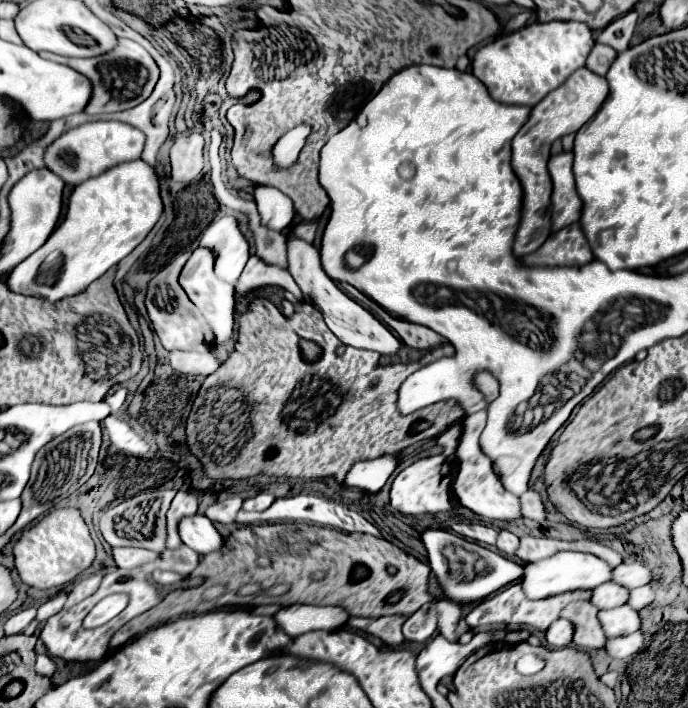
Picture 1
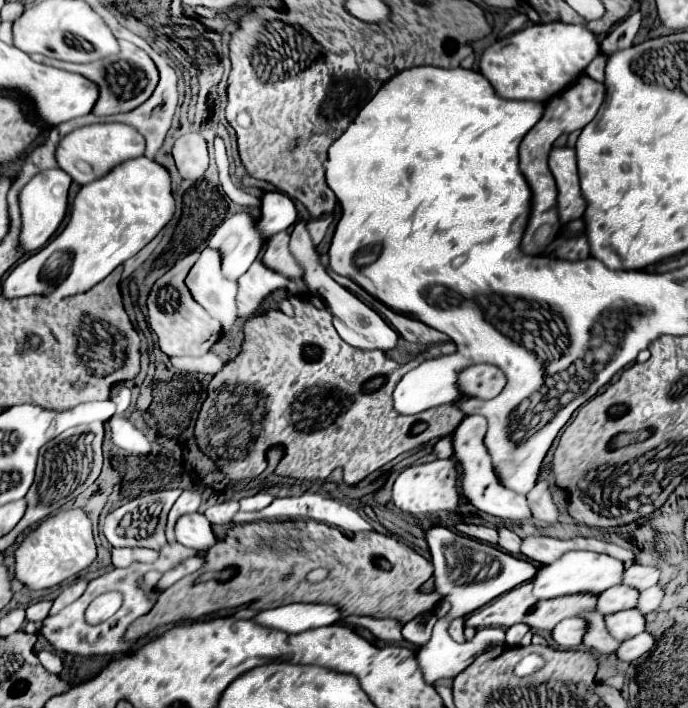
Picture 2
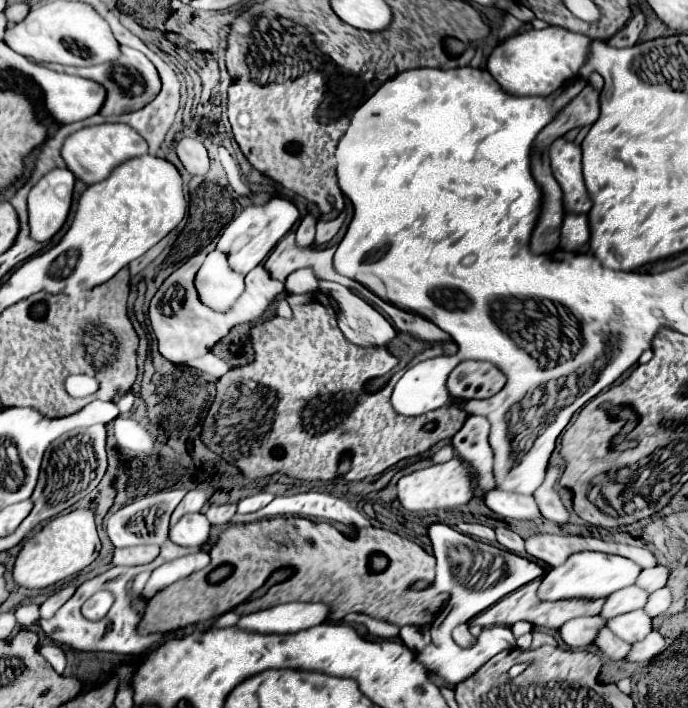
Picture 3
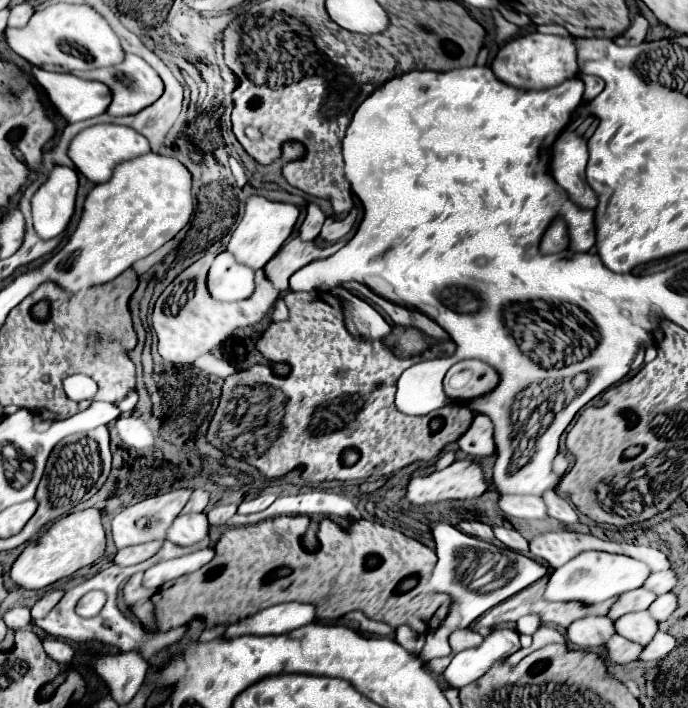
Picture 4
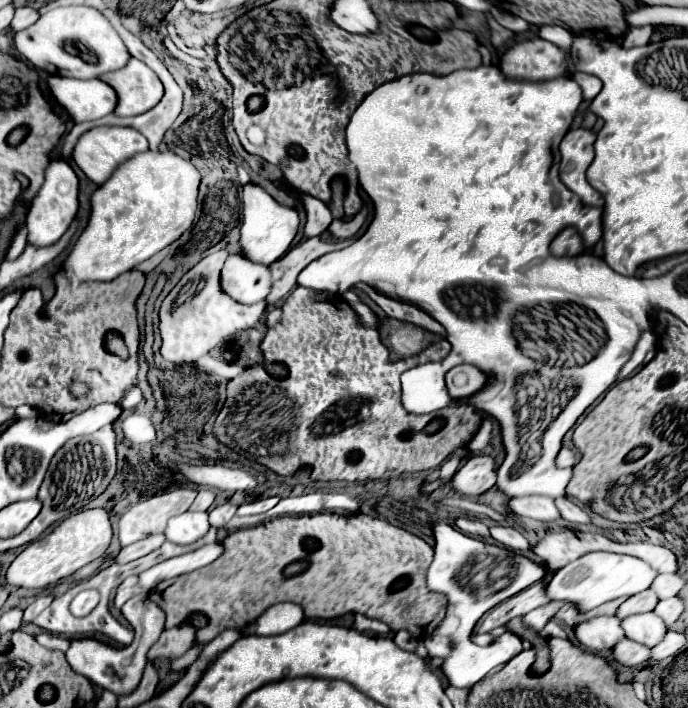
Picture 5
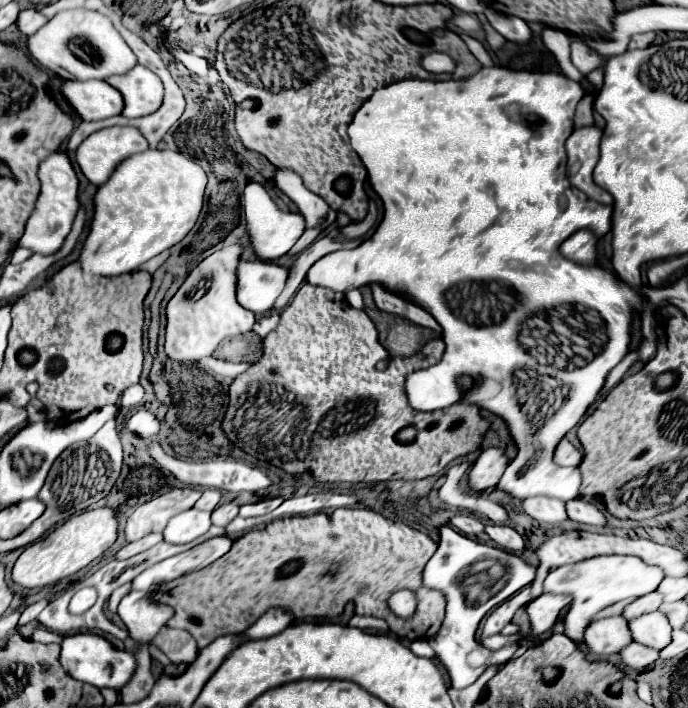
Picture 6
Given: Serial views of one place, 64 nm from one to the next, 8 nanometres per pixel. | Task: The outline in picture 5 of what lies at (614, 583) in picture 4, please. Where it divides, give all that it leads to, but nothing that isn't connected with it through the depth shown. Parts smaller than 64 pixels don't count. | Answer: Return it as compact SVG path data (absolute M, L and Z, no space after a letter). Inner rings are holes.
M590 552L570 562L568 566L556 570L546 588L546 596L552 600L560 600L560 598L570 600L586 614L614 598L620 598L620 596L630 598L638 592L648 590L656 580L656 576L658 572L640 558L632 558L624 554L608 554L608 552Z

